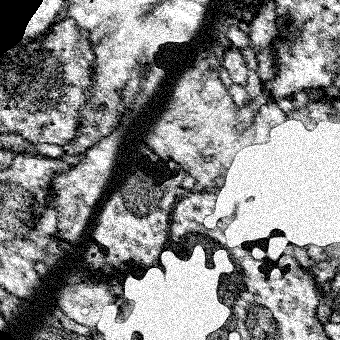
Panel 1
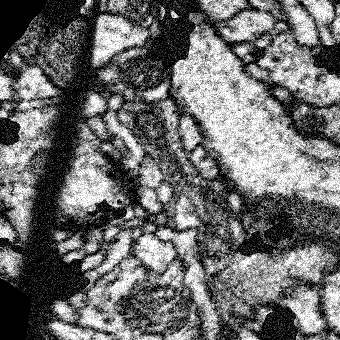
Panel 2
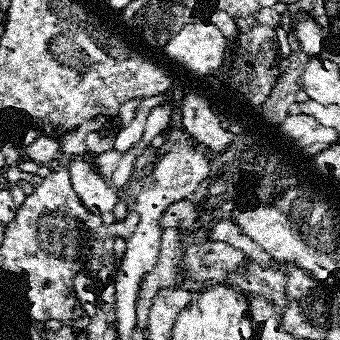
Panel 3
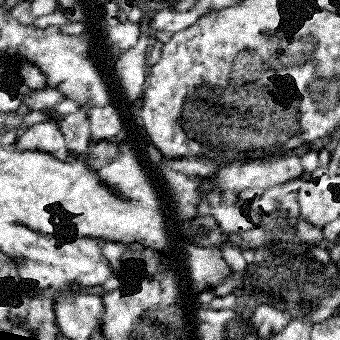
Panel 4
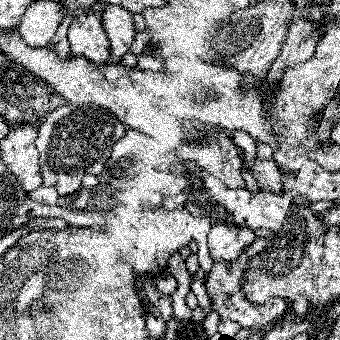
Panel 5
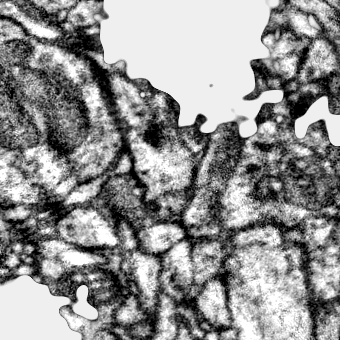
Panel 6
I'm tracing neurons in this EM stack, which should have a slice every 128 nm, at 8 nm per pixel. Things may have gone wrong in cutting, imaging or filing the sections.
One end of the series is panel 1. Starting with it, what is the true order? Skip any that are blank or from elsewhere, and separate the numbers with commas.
1, 4, 6, 3, 5, 2

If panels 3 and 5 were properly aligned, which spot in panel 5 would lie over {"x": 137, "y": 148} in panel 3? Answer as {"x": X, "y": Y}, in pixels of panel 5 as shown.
{"x": 171, "y": 229}

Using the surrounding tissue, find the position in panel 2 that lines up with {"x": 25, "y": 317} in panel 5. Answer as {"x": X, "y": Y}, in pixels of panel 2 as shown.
{"x": 26, "y": 167}

